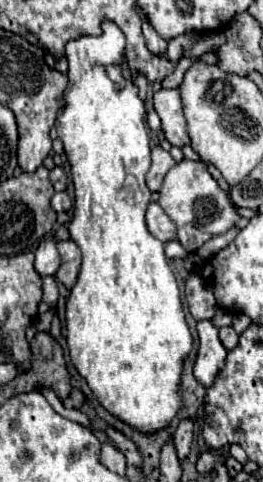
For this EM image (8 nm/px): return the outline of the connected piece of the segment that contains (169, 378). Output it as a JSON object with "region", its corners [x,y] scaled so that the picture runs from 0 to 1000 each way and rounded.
{"region":[[[395,46],[388,62],[388,75],[319,75],[251,91],[266,170],[243,191],[251,224],[213,249],[213,270],[243,295],[243,311],[274,344],[289,402],[289,440],[266,461],[266,494],[312,519],[297,585],[266,602],[251,631],[251,710],[281,763],[312,784],[327,784],[373,834],[517,896],[586,900],[631,888],[700,842],[684,793],[700,747],[730,726],[730,693],[700,660],[662,564],[646,560],[624,527],[624,506],[563,481],[548,461],[548,440],[570,423],[570,394],[548,378],[548,365],[570,349],[570,290],[548,253],[548,212],[525,203],[525,187],[487,145],[471,145],[487,174],[464,187],[441,187],[433,170],[403,158],[403,137],[479,137],[479,79],[426,46]]]}

